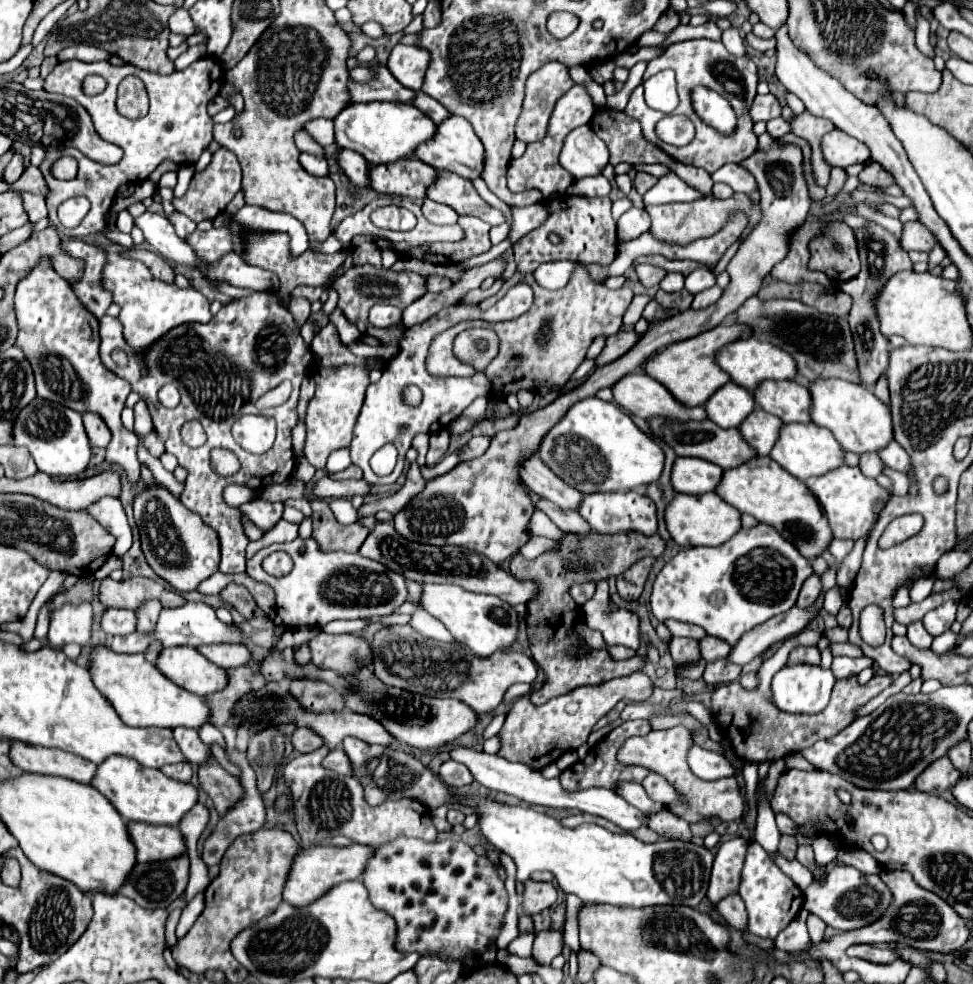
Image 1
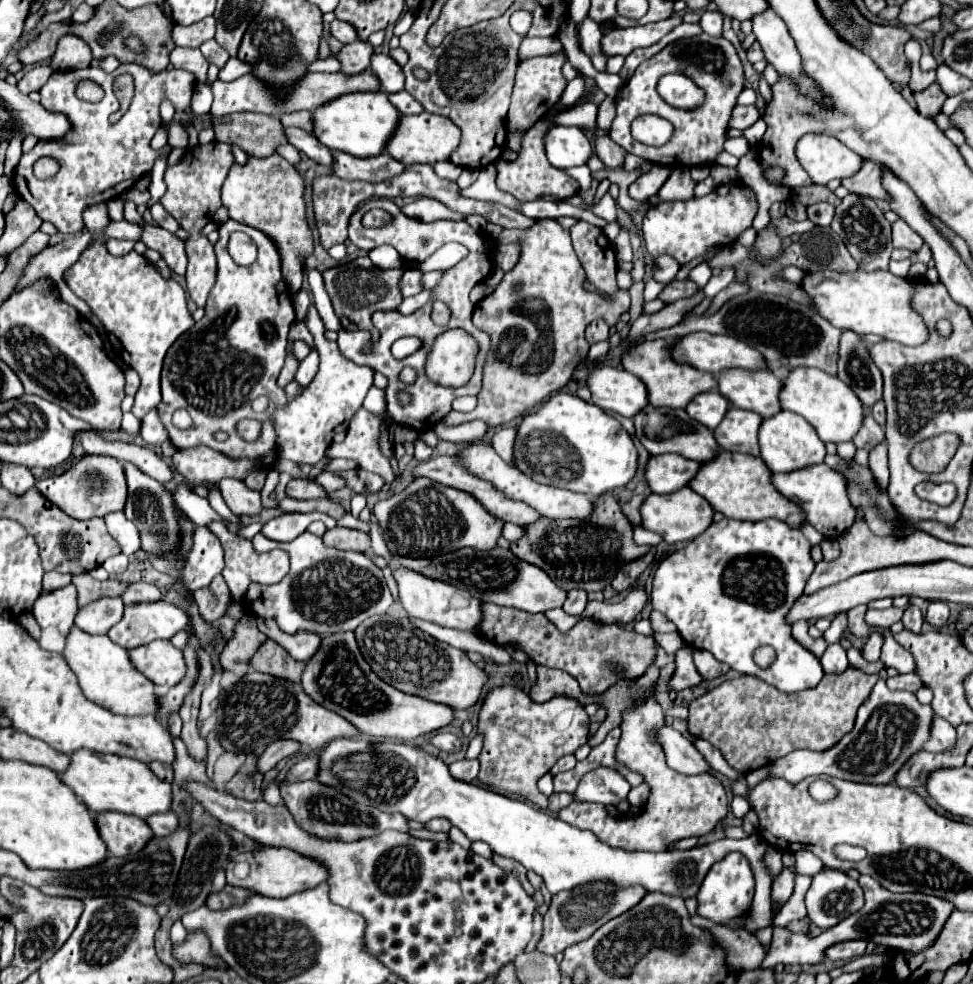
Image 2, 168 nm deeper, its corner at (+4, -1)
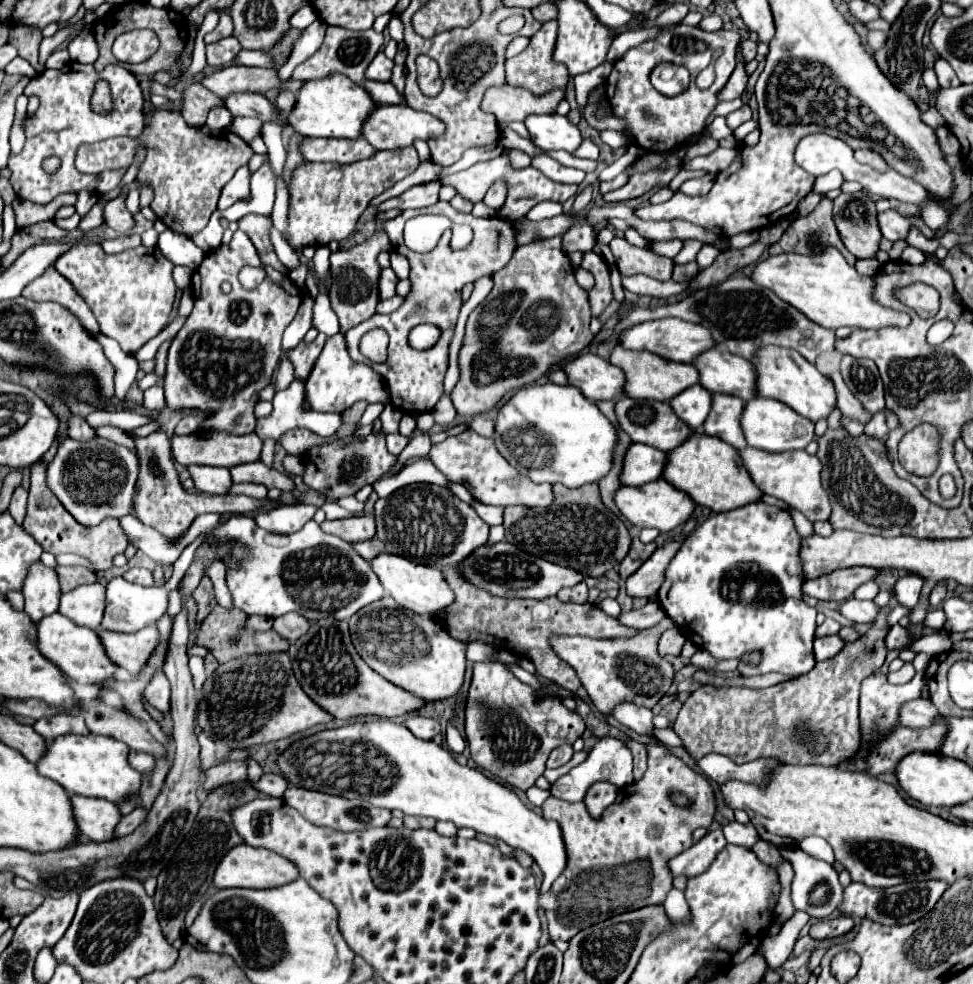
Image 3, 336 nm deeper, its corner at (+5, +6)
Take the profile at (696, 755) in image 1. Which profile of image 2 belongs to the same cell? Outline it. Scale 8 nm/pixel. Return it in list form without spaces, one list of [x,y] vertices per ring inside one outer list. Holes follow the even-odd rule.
[[[660,727],[656,731],[656,743],[662,747],[666,755],[666,763],[674,771],[680,771],[686,775],[698,775],[698,773],[710,771],[704,757],[696,751],[694,743],[682,737],[672,727]]]

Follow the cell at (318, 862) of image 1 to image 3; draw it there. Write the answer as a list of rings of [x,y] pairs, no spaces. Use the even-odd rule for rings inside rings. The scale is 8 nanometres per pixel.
[[[239,844],[237,848],[231,848],[217,866],[213,884],[215,888],[277,888],[293,882],[295,878],[299,878],[297,866],[291,860],[285,860],[285,856],[279,856],[273,850]]]

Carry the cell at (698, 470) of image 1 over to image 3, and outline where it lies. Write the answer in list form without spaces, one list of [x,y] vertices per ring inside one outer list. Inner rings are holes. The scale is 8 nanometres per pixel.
[[[631,444],[625,456],[625,466],[621,474],[621,482],[627,486],[641,486],[647,482],[655,482],[663,476],[667,464],[667,454],[645,444]]]

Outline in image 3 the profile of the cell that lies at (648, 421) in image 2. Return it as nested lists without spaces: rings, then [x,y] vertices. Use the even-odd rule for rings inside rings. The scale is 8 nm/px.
[[[625,396],[615,402],[615,410],[617,410],[619,426],[631,436],[633,442],[649,444],[663,452],[671,452],[673,448],[681,446],[693,434],[693,428],[689,428],[683,420],[677,420],[677,414],[673,412],[673,408],[669,408],[669,402],[633,400],[633,398]]]

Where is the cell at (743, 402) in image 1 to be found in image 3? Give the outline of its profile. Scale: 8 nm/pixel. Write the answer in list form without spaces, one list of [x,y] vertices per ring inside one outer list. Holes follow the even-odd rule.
[[[701,384],[691,386],[671,398],[671,406],[677,412],[677,416],[687,422],[691,428],[699,428],[705,422],[705,416],[709,414],[711,408],[711,392],[701,388]]]

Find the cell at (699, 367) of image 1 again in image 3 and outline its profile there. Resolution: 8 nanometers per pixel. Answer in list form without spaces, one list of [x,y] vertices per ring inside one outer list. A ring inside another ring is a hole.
[[[615,344],[611,358],[611,364],[623,368],[625,376],[627,376],[627,384],[625,384],[625,394],[629,398],[649,398],[649,400],[671,400],[673,396],[681,394],[685,388],[699,384],[699,372],[693,364],[679,364],[679,362],[669,362],[653,352],[645,352],[645,350],[627,350],[623,344]]]

